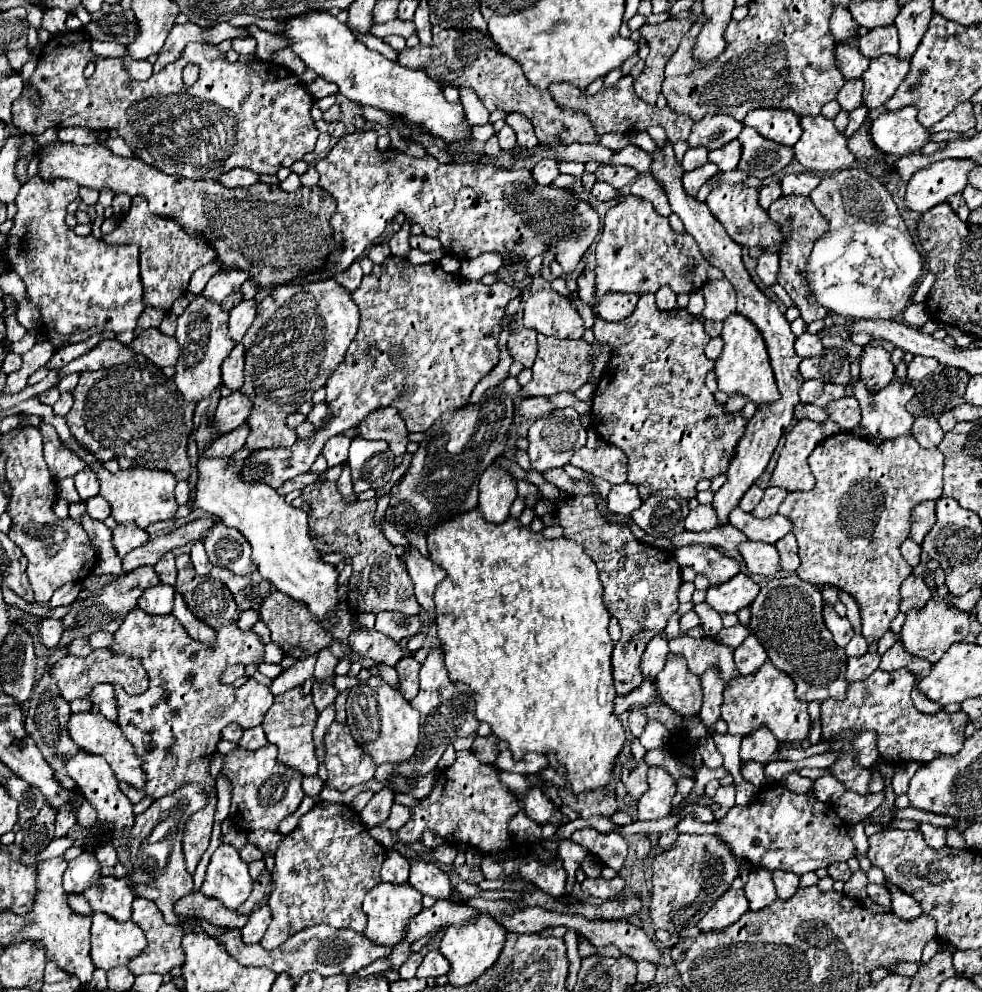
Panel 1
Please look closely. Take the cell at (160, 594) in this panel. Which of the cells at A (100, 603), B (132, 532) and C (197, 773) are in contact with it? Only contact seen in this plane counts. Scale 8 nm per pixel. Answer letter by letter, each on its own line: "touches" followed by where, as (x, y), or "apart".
A: touches (143, 590)
B: apart
C: touches (152, 614)

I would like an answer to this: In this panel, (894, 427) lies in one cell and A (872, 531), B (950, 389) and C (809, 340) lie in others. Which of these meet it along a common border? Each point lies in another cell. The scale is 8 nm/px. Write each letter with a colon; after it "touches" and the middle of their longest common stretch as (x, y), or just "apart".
A: touches (898, 437)
B: touches (907, 404)
C: apart

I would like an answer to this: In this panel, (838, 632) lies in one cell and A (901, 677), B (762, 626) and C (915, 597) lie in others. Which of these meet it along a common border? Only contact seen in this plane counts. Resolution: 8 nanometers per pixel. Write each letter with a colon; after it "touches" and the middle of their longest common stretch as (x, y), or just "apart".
A: apart
B: touches (829, 629)
C: apart

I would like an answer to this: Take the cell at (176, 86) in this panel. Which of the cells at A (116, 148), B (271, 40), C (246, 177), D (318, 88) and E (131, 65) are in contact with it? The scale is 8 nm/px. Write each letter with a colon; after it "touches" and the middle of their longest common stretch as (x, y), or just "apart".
A: touches (127, 144)
B: touches (263, 59)
C: touches (241, 167)
D: touches (310, 93)
E: touches (131, 76)

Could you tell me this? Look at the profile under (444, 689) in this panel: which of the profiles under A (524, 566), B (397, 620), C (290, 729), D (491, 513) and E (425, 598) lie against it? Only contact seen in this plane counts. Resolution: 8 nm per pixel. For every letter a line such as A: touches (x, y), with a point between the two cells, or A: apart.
A: touches (461, 681)
B: apart
C: apart
D: apart
E: apart

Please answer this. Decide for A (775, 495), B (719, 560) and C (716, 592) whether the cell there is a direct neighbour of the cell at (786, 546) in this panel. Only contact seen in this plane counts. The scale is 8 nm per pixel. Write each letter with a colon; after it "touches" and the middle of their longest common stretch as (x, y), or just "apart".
A: apart
B: apart
C: apart

